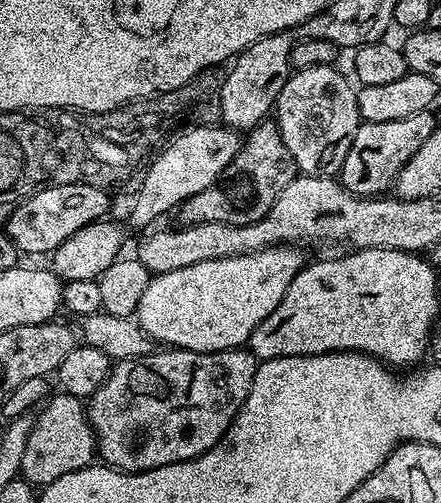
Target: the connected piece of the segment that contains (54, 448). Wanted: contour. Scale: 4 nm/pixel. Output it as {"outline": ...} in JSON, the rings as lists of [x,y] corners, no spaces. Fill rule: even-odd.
{"outline":[[[65,393],[56,395],[37,412],[39,415],[36,415],[33,420],[27,444],[24,445],[20,475],[31,485],[51,483],[64,477],[64,473],[79,471],[95,462],[94,443],[90,440],[90,429],[85,421],[78,416],[79,396]]]}

